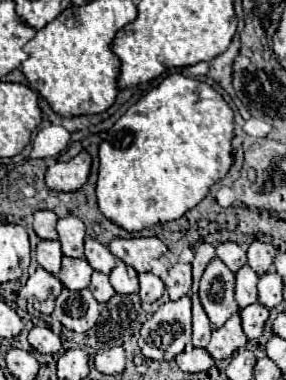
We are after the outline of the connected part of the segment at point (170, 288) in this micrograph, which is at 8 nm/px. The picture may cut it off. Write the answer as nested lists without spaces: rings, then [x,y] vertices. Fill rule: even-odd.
[[[177,263],[169,269],[169,275],[165,279],[165,289],[169,293],[171,301],[177,301],[183,295],[189,295],[191,291],[191,265]]]

